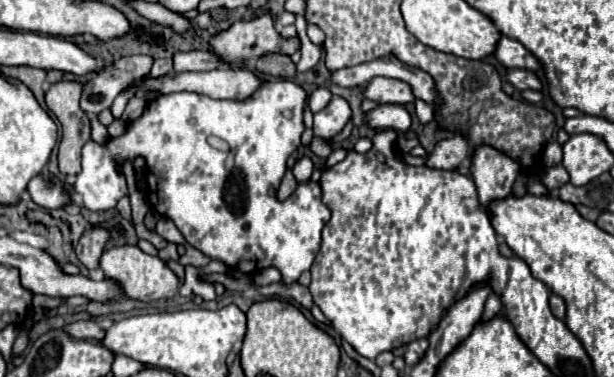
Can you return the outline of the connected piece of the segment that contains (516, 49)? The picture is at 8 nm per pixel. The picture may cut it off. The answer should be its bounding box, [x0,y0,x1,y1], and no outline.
[495,37,541,71]

